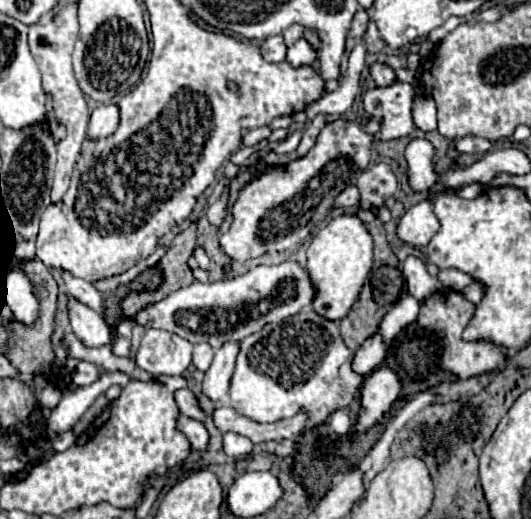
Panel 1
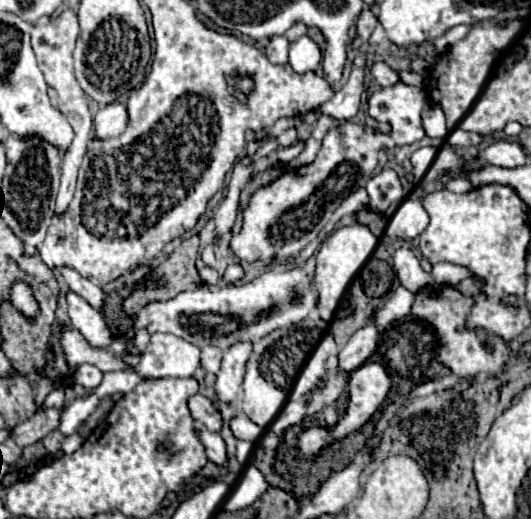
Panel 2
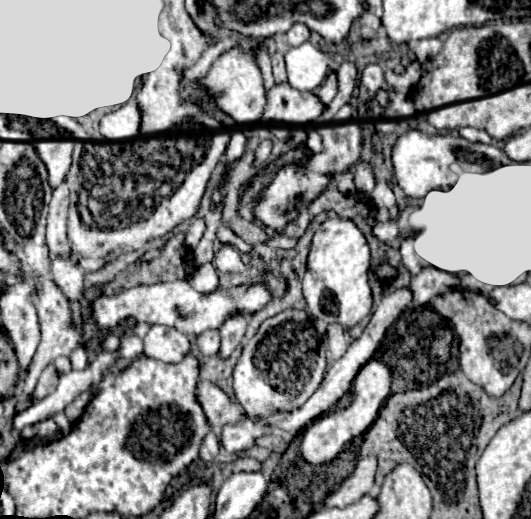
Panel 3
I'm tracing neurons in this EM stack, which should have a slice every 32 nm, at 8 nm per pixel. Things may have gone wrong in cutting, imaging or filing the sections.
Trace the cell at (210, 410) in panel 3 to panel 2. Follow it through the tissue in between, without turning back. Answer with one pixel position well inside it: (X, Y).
(203, 411)

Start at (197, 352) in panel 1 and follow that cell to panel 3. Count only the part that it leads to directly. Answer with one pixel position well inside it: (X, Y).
(209, 343)

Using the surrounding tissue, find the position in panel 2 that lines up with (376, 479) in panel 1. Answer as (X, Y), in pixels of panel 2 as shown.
(369, 475)

